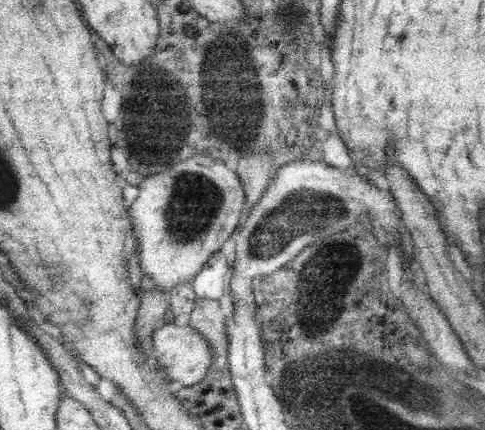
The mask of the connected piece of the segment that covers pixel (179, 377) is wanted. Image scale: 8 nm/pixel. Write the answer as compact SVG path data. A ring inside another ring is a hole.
M162 323L153 331L151 338L154 362L163 371L163 379L171 382L176 389L196 385L207 374L211 364L211 347L199 331L189 325L179 327L172 323Z

